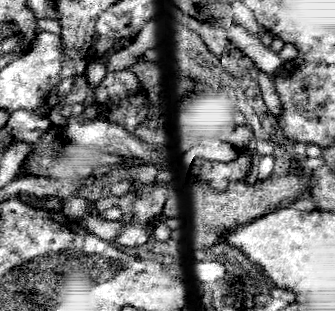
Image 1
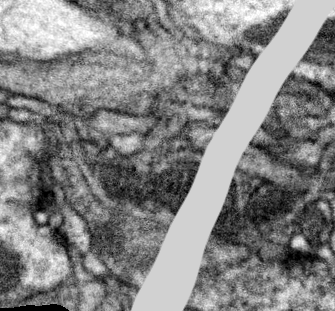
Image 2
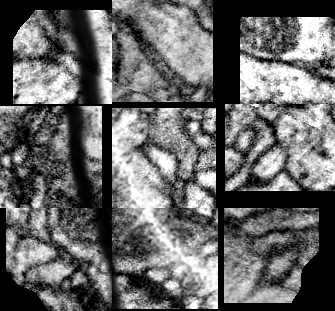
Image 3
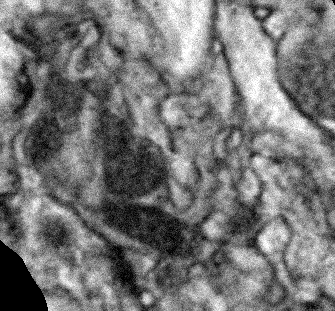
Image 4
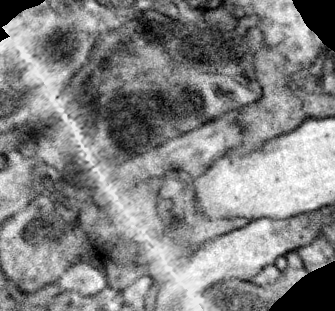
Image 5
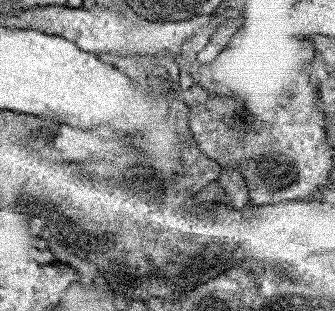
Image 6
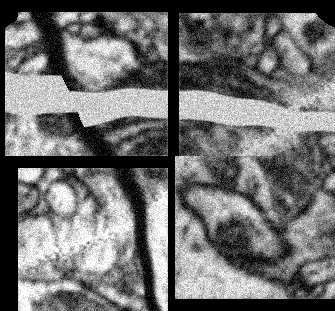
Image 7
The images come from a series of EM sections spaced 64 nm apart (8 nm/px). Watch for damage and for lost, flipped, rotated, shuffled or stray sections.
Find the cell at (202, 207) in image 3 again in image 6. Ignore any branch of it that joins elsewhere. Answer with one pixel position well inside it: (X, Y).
(232, 179)

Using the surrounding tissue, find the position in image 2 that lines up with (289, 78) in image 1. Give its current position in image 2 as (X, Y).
(43, 191)

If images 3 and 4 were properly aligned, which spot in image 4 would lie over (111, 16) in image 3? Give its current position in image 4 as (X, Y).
(211, 13)

